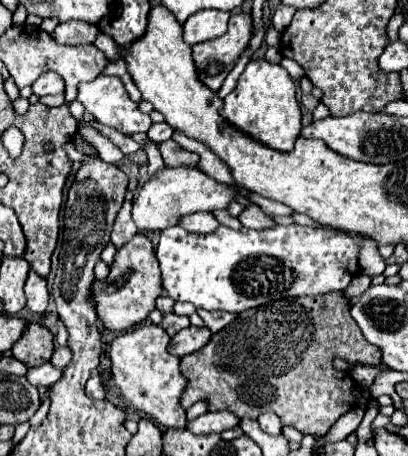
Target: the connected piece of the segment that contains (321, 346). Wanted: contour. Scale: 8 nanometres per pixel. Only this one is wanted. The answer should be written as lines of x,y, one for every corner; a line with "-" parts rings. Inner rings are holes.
331,292
331,294
315,296
315,298
309,298
309,296
305,296
305,298
285,298
285,300
277,300
277,302
271,302
271,304
265,304
265,306
259,306
259,308
251,308
251,310
241,312
227,328
223,328
219,334
213,334
207,346
203,346
199,352
193,352
191,356
185,356
185,358
181,360
181,372
183,372
183,376
187,376
187,380
189,380
187,392
183,394
183,406
189,408
189,406
195,404
197,400
207,400
211,412
217,412
217,410
231,410
231,412
233,412
237,418
241,418
241,420
243,420
243,418
257,418
259,414
263,414
263,412
269,410
269,412
275,412
275,414
281,418
281,422
283,422
285,426
293,426
293,428
297,428
297,430
303,432
303,434
311,434
311,436
315,436
315,440
325,438
325,434
329,432
329,428
331,428
345,412
349,412
349,410
355,408
355,404
357,404
357,400
355,400
355,388
357,388
357,384
355,384
355,380
351,378
351,370
353,370
355,366
359,366
359,364
369,364
369,366
373,366
373,364
379,364
379,362
381,362
381,352
379,352
379,348
375,348
373,344
369,344
369,342
365,340
365,336
359,332
359,326
357,326
355,320
351,318
349,308
351,308
351,304
347,302
347,298
345,298
343,292
-
335,358
343,358
343,360
349,364
349,368
347,368
347,370
337,370
337,368
333,366
333,360
335,360

